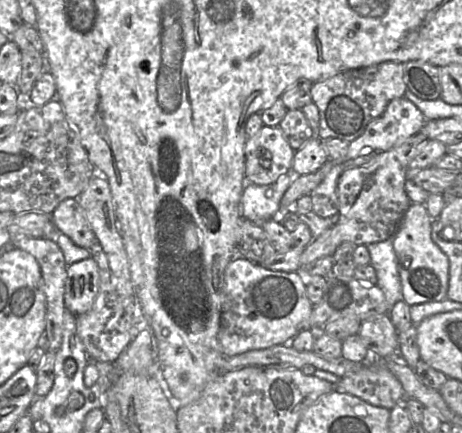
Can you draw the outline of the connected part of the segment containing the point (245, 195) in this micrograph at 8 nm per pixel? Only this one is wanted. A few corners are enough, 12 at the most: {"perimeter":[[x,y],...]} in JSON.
{"perimeter":[[289,172],[270,185],[246,181],[241,216],[255,224],[279,218]]}

